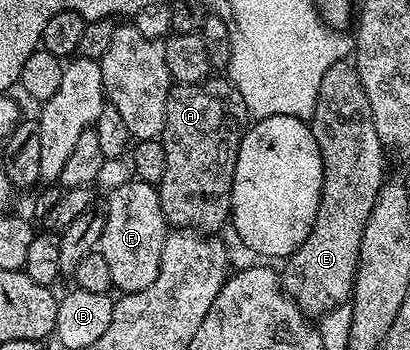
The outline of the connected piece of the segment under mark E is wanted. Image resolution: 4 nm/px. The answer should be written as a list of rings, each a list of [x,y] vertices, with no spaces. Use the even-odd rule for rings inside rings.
[[[349,59],[337,60],[328,66],[308,123],[316,138],[316,146],[320,146],[320,158],[324,162],[322,197],[316,210],[312,234],[304,238],[295,252],[285,257],[283,264],[286,265],[280,268],[280,279],[282,284],[290,284],[290,288],[294,284],[294,292],[304,302],[303,312],[306,313],[309,308],[324,309],[324,304],[331,304],[328,306],[328,312],[331,312],[351,299],[364,226],[368,226],[372,206],[384,183],[384,145],[376,134],[372,106],[368,102],[368,94],[364,94],[358,69]],[[312,286],[330,296],[312,296]]]

